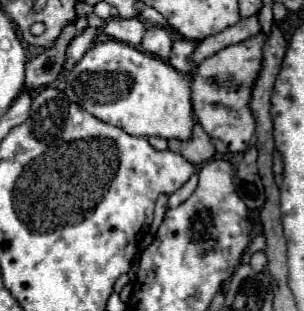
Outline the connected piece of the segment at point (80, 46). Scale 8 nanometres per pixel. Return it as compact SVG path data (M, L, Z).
M86 28L80 36L76 36L70 46L68 46L68 52L66 52L66 64L64 68L70 68L72 64L76 64L84 52L94 44L94 38L96 38L96 30L94 28Z

